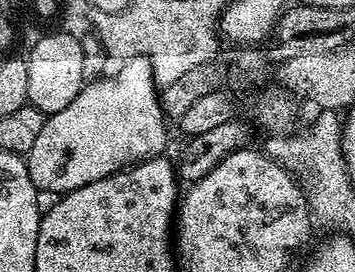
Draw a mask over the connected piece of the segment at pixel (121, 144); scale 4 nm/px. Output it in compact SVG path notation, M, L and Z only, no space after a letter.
M132 57L121 62L122 65L115 71L111 77L106 77L103 81L87 80L83 84L82 90L76 95L76 99L72 99L72 103L68 103L68 107L64 111L56 111L49 114L44 123L44 127L40 130L40 135L36 138L36 143L32 143L32 151L25 154L26 166L28 167L28 175L32 179L32 183L43 194L54 193L53 195L61 195L63 193L71 193L80 187L84 187L88 183L96 183L96 179L104 179L118 173L121 169L132 165L137 165L139 161L147 161L153 157L161 157L167 152L166 150L166 125L167 118L163 114L162 103L160 100L159 86L154 84L154 76L152 75L152 67L147 57Z

